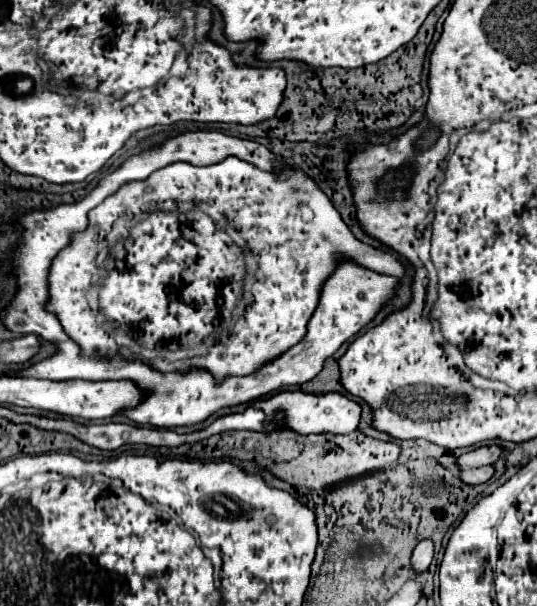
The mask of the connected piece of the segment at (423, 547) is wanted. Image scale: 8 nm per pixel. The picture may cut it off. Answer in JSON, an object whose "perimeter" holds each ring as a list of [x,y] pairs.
{"perimeter":[[[424,539],[416,545],[414,553],[412,553],[412,567],[414,571],[426,571],[428,565],[432,563],[432,557],[434,557],[434,541],[432,539]]]}

